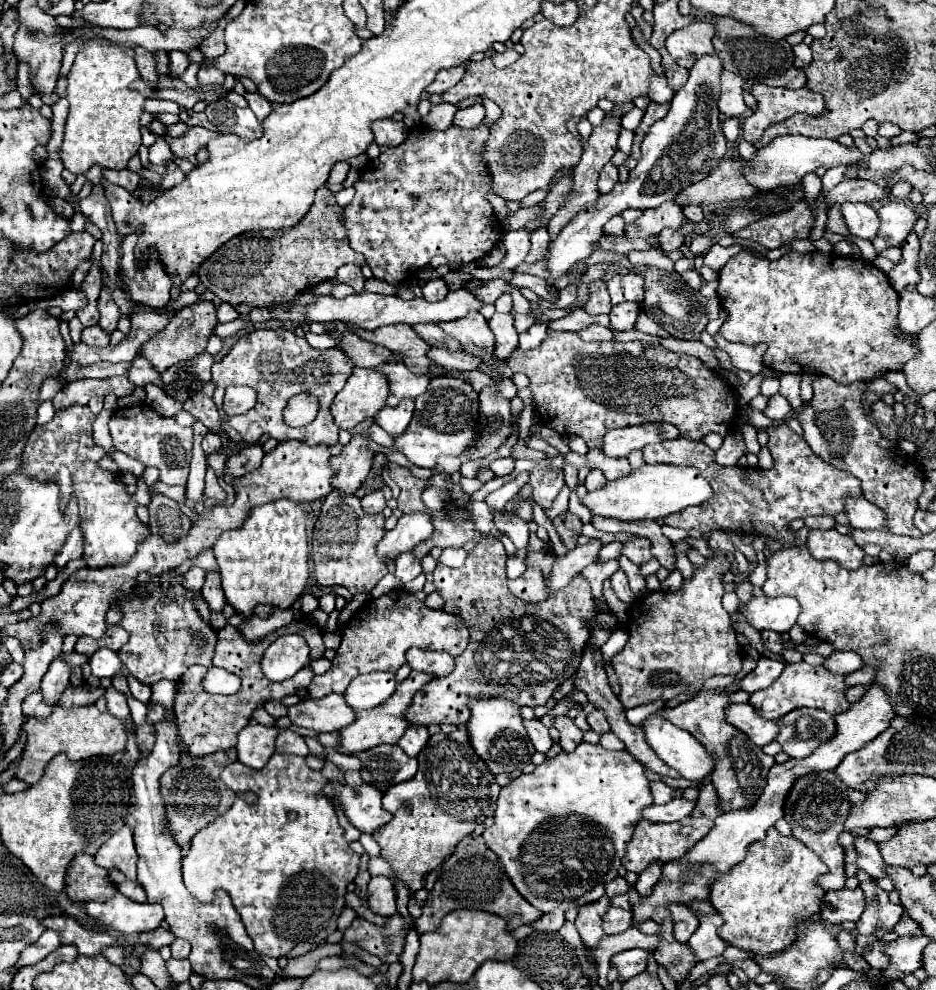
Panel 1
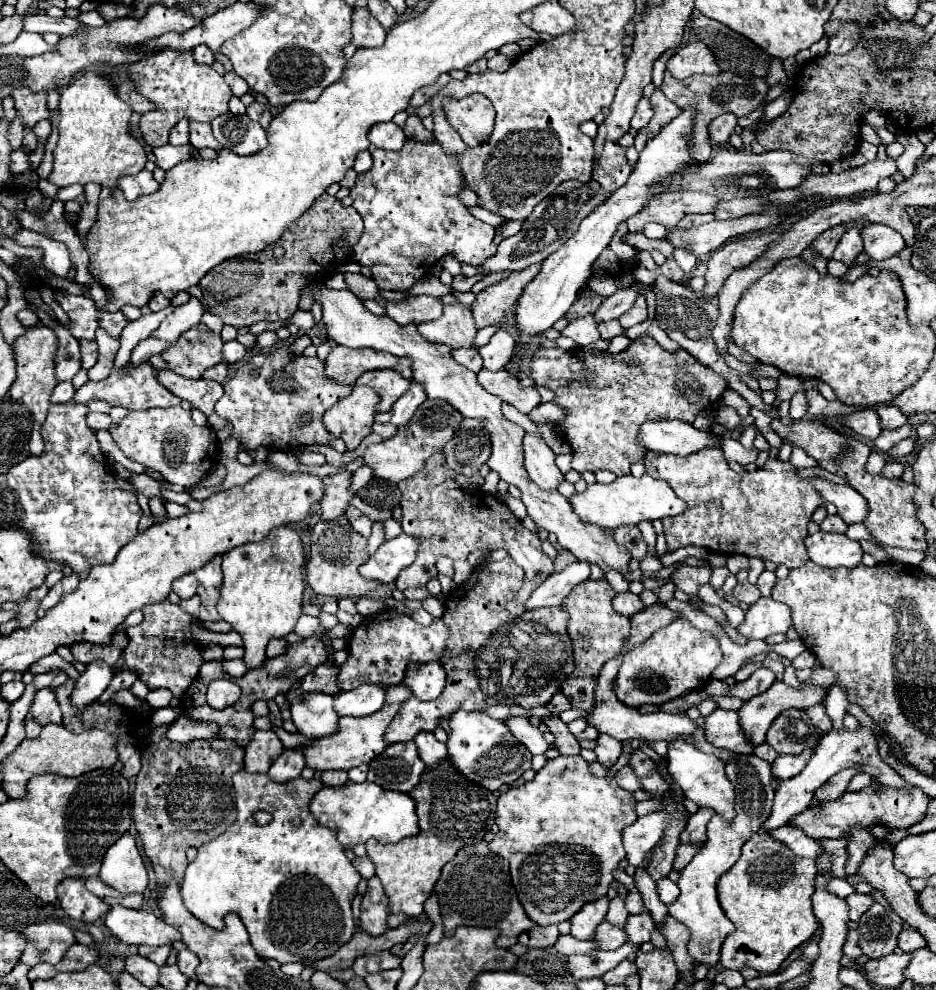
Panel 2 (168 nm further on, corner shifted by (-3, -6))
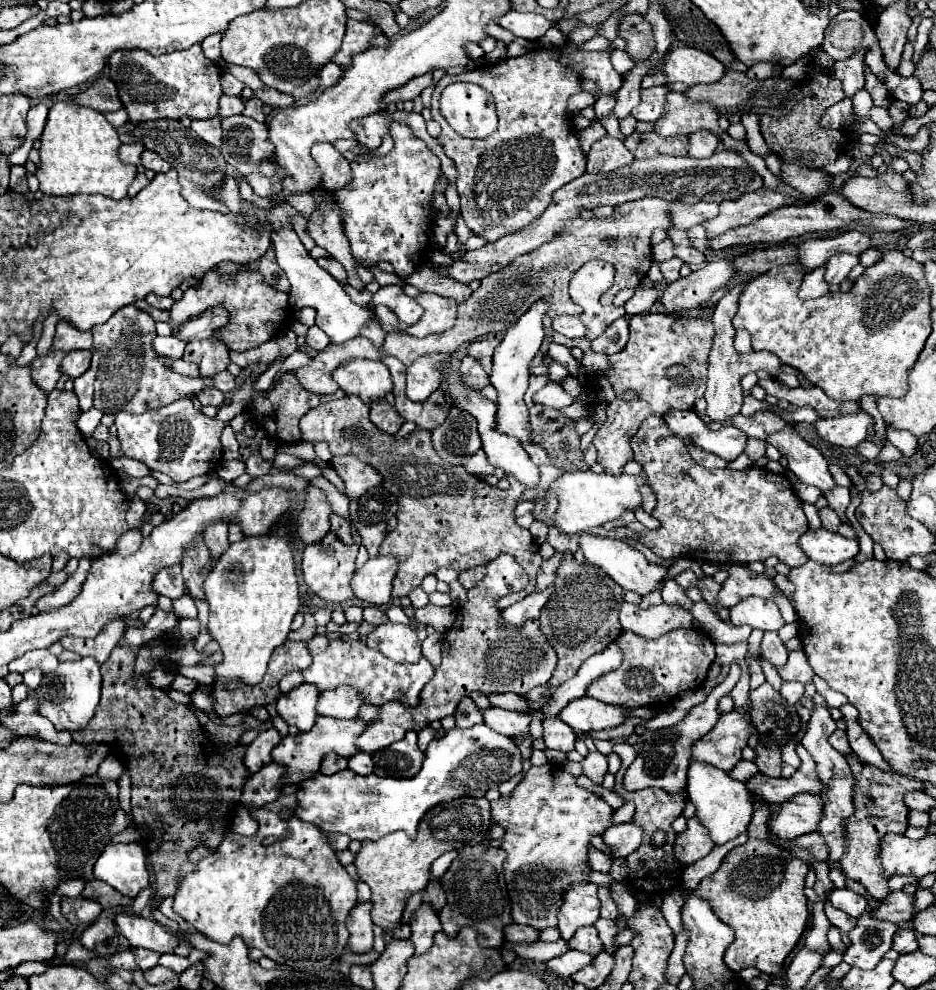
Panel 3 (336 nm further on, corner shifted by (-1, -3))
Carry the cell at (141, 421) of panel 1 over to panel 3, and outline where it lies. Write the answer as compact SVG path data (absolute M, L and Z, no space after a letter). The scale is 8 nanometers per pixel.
M182 398L158 410L148 410L144 414L118 412L114 424L118 428L118 440L122 446L120 450L124 456L140 460L152 470L164 472L174 482L204 476L212 472L222 458L220 434L224 422L204 416L194 408L192 400L188 398Z

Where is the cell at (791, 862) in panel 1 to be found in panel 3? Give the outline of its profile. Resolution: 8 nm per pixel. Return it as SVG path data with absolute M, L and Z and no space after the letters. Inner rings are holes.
M748 838L746 844L730 850L720 868L698 884L716 916L736 930L736 938L724 954L724 962L732 972L754 966L764 974L778 974L786 956L794 950L808 922L808 898L804 894L804 878L808 864L780 850L768 840ZM742 892L762 894L760 898L744 896Z

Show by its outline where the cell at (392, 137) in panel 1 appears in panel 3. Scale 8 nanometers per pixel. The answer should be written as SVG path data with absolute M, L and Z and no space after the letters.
M378 112L374 116L356 120L354 122L356 140L368 148L378 148L382 142L382 136L388 132L390 124L392 124L392 118L386 112Z

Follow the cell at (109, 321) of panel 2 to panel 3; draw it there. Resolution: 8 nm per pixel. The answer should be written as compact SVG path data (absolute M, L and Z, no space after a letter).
M136 306L120 308L106 324L94 326L92 330L94 330L94 346L102 346L102 352L104 352L104 356L102 356L102 396L100 396L102 412L116 414L120 410L126 410L126 412L132 412L132 414L142 414L146 410L168 406L168 404L176 402L178 398L186 398L186 396L198 392L198 388L212 386L210 378L188 378L188 376L172 372L170 368L166 368L162 364L162 358L152 348L152 338L156 336L154 318L150 314L138 310Z

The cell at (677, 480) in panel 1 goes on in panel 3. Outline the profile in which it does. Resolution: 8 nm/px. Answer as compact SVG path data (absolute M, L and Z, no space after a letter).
M576 470L576 472L564 472L556 482L552 482L552 490L558 496L558 512L556 512L556 528L566 534L576 534L594 526L602 526L606 522L614 522L620 518L626 510L634 512L642 508L642 494L640 486L650 486L648 478L628 476L628 474L594 474L590 470Z

